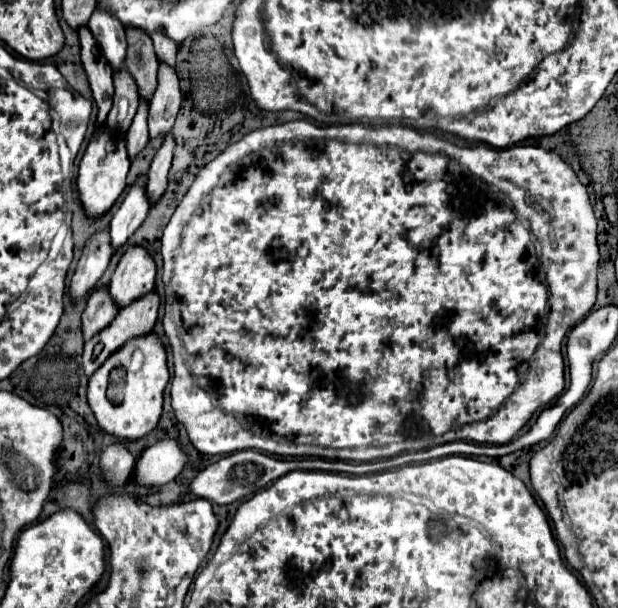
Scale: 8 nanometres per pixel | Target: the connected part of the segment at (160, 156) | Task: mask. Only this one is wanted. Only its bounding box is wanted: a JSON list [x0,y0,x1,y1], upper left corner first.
[145,136,175,206]

